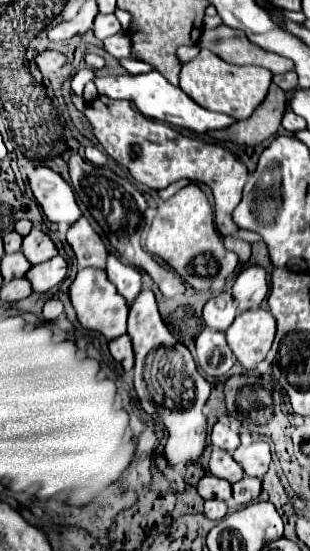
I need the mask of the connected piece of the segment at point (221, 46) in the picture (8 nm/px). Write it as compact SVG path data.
M227 25L205 29L199 39L199 47L209 49L223 61L235 65L259 65L269 69L271 73L287 73L289 69L293 69L293 63L289 59L257 49L257 45L247 41L245 33L229 29Z

